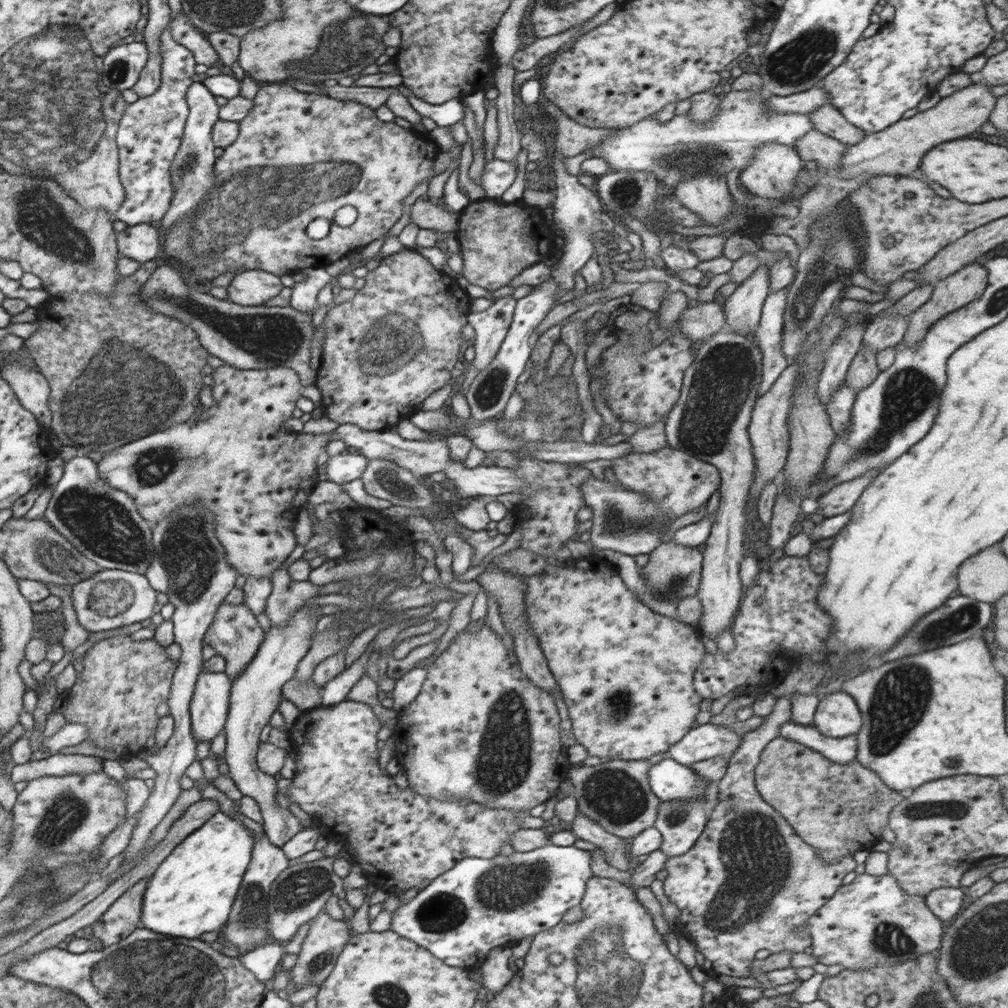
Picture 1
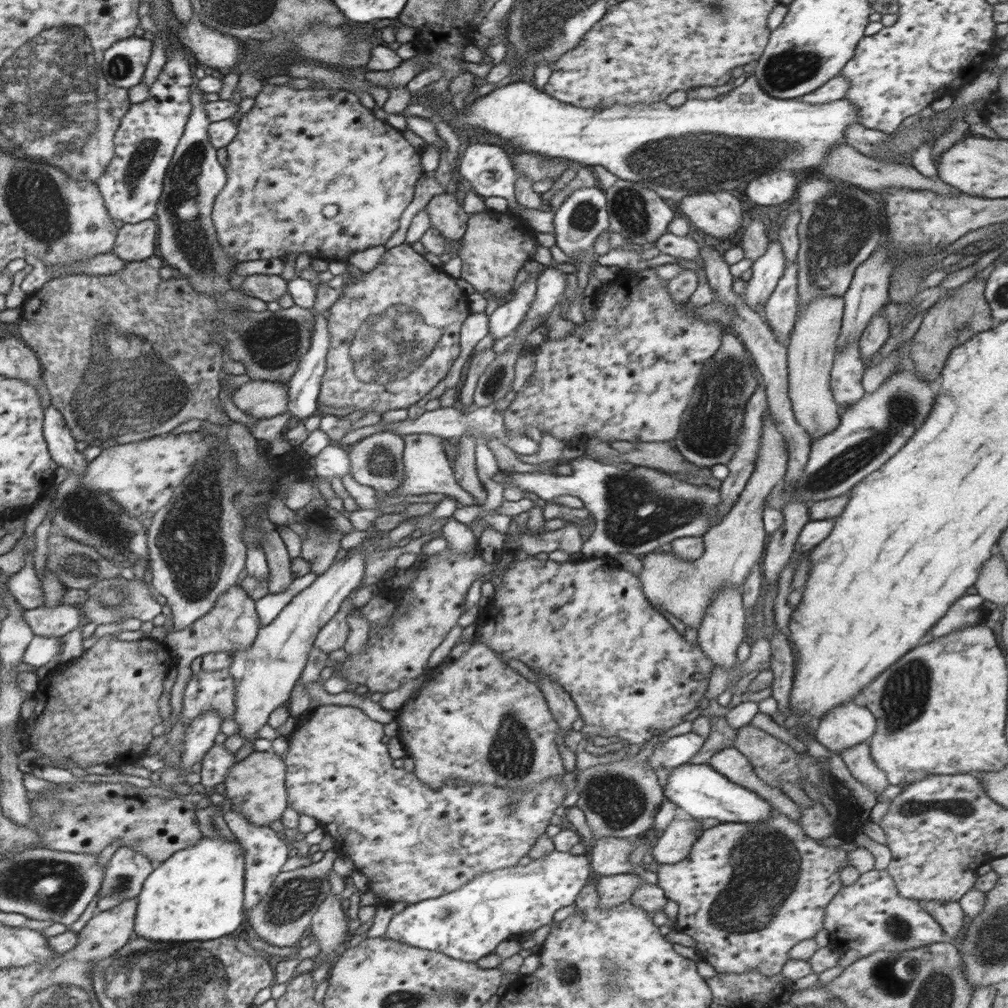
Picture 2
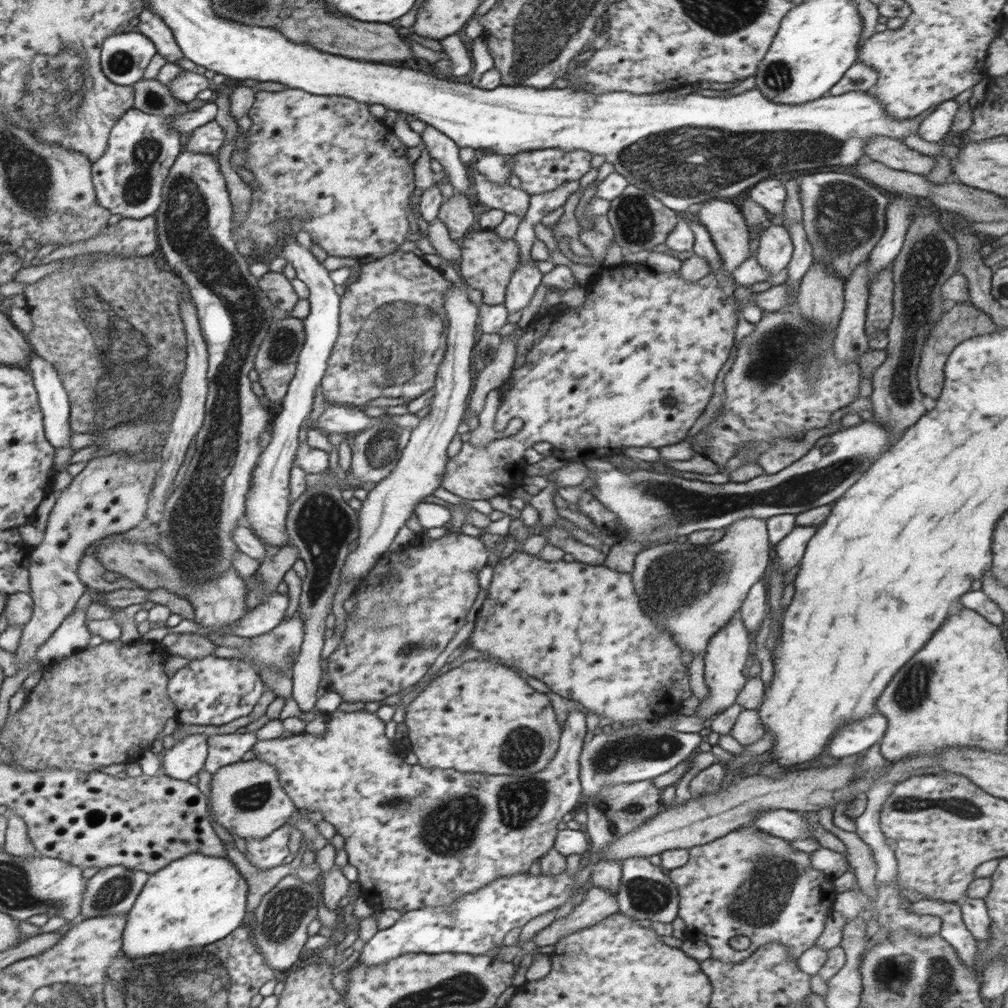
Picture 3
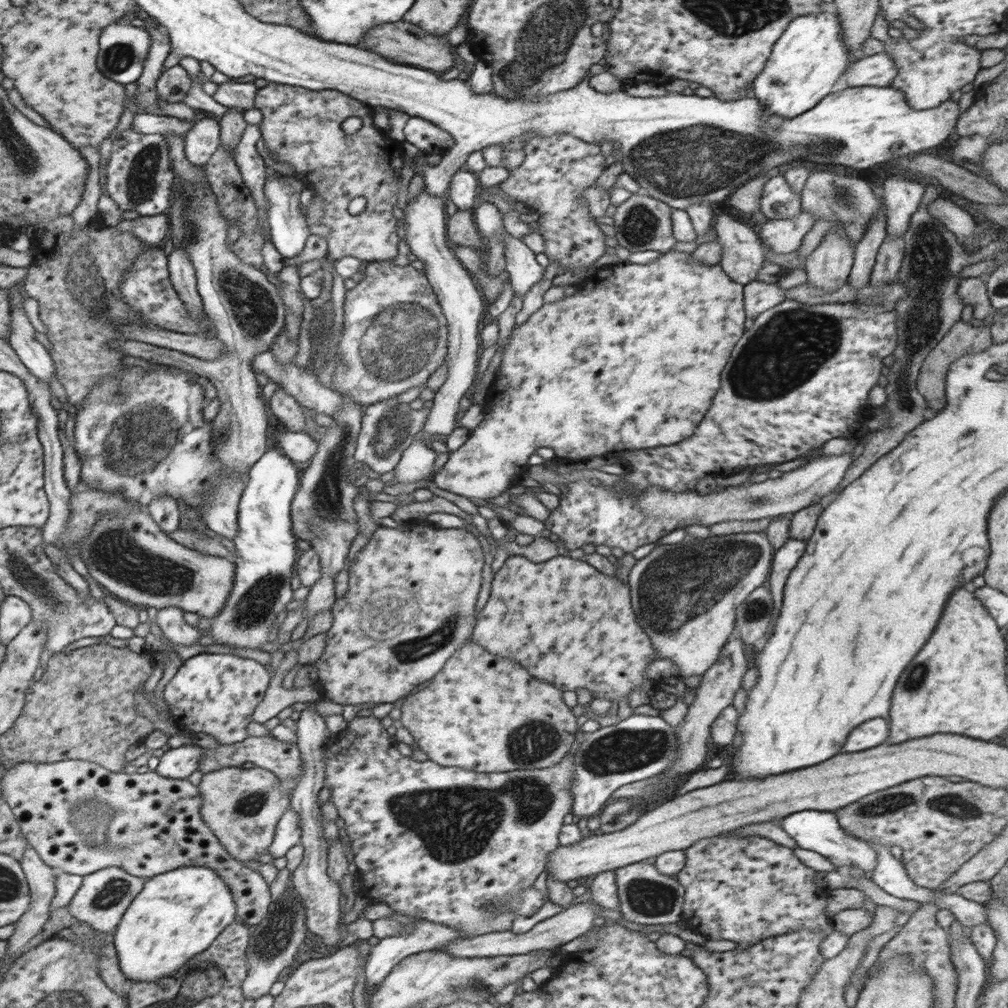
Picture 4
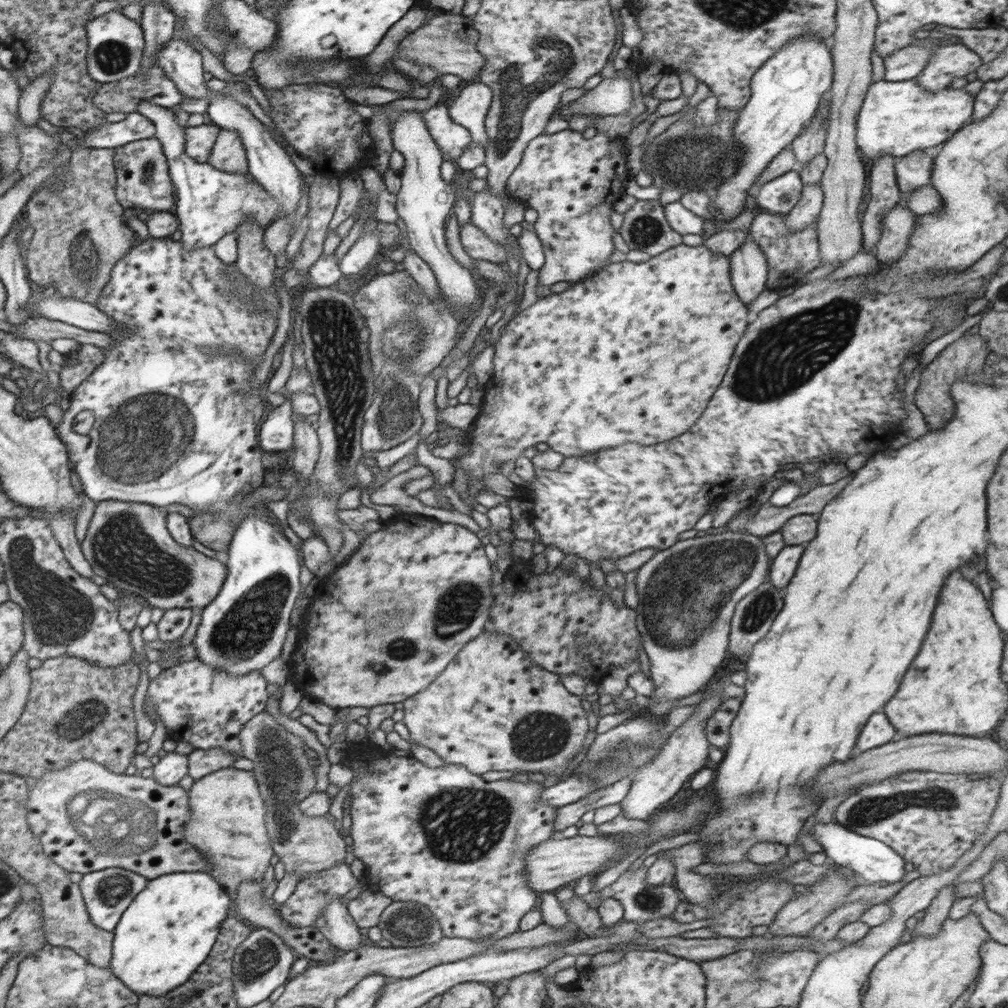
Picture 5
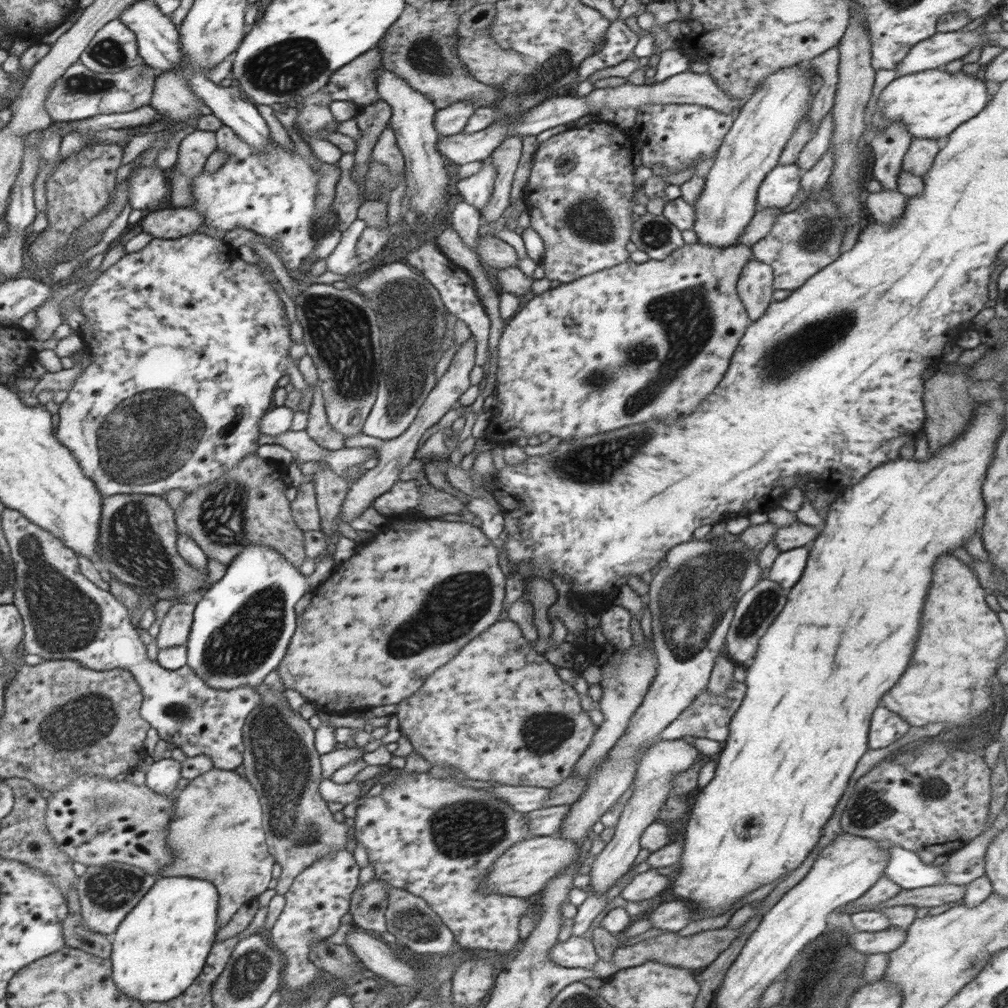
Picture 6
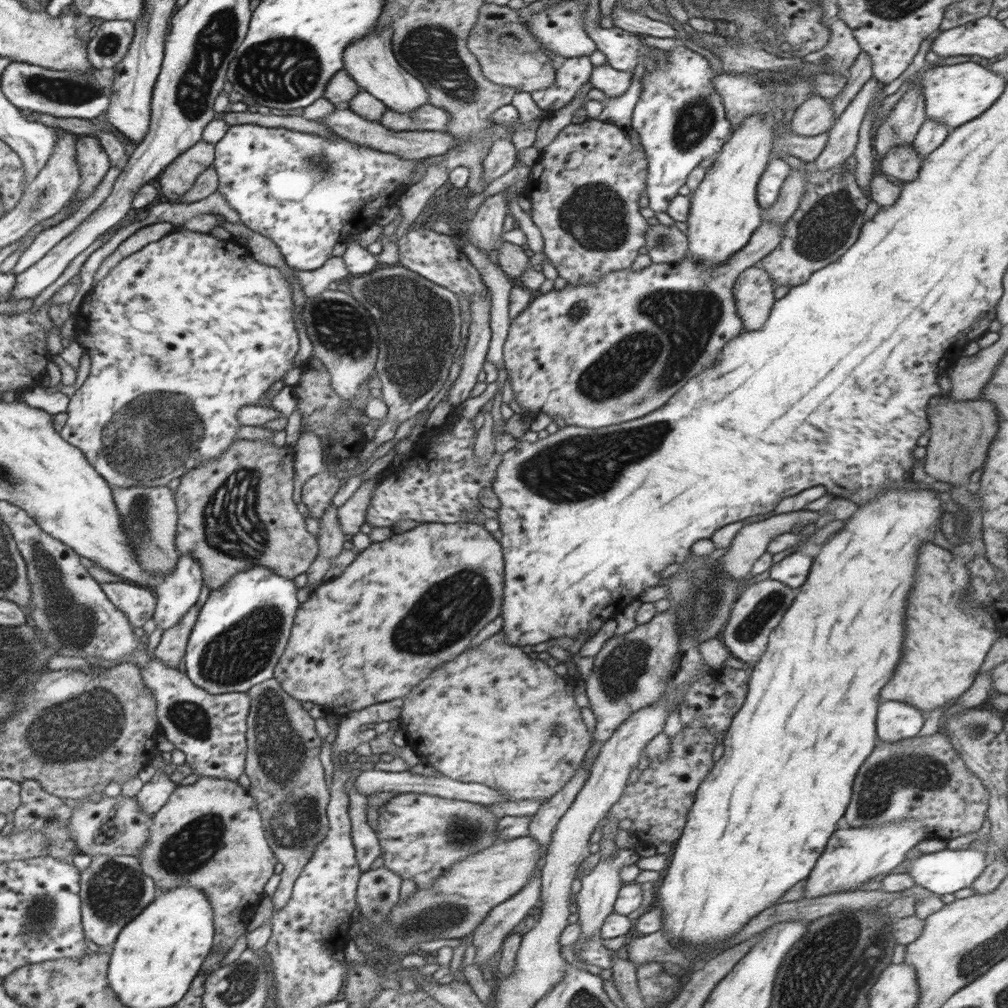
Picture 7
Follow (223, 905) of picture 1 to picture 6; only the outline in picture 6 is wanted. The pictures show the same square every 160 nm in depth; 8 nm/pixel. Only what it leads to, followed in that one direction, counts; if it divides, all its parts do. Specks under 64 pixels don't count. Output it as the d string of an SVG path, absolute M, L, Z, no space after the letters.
M158 877L148 893L138 901L122 922L122 930L114 934L111 944L113 981L131 999L149 1003L172 1001L197 979L206 964L218 930L219 894L212 882L192 877Z

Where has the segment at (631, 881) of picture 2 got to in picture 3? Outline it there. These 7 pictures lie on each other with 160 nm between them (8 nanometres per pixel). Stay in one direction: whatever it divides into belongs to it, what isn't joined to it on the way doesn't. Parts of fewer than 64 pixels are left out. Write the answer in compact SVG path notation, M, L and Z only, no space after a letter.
M591 887L585 892L586 897L566 916L553 921L531 939L536 947L556 944L568 934L598 924L607 916L618 912L617 895L602 887Z

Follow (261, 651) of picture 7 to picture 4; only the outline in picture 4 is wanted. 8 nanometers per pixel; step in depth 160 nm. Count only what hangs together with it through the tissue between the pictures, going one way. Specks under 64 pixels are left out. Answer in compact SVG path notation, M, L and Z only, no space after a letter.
M274 444L261 456L260 460L249 471L245 490L239 500L238 534L233 540L236 546L236 557L232 558L235 564L234 584L227 598L224 608L218 616L210 618L212 631L210 636L218 644L226 644L236 648L256 648L264 642L269 642L269 632L276 620L285 610L286 604L292 601L292 594L296 586L294 574L296 558L299 556L296 547L296 538L291 529L291 502L299 487L299 466L294 464Z

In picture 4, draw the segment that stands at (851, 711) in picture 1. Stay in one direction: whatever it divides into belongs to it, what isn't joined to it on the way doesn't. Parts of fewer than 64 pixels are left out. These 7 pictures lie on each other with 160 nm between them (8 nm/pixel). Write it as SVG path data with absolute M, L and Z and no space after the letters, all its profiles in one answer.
M873 718L860 724L850 732L846 744L842 747L842 753L860 752L875 746L880 746L889 736L889 724L887 719Z

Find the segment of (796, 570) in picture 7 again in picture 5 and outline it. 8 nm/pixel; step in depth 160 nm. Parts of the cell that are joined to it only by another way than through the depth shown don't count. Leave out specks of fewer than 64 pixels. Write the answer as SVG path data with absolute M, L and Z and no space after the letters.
M807 543L784 545L784 548L771 559L768 580L776 588L785 588L790 582L806 547Z

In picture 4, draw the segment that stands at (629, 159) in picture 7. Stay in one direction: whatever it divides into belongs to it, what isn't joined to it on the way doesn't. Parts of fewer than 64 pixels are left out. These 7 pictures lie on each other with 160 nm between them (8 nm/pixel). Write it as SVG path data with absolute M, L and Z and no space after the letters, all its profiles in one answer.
M560 133L560 134L552 134L550 136L532 137L530 138L530 140L528 140L528 142L526 142L525 146L523 147L523 150L526 156L522 164L516 167L516 169L508 169L510 174L509 178L500 184L500 188L503 194L508 195L510 198L514 200L526 202L526 205L528 205L531 210L535 210L538 214L540 214L540 219L538 220L538 224L540 224L540 227L536 232L540 233L544 237L545 241L544 254L548 257L548 260L550 260L550 262L556 262L559 268L562 269L570 268L570 270L576 267L588 268L589 266L595 266L597 260L605 254L607 248L606 239L604 239L605 234L599 228L599 224L597 224L596 220L594 220L594 218L590 215L588 202L582 196L582 194L585 189L596 186L596 182L600 177L600 175L602 174L602 171L606 169L604 168L605 164L604 161L606 158L600 152L600 144L597 143L590 144L588 142L580 140L579 138L576 138L575 136L572 136L571 134Z

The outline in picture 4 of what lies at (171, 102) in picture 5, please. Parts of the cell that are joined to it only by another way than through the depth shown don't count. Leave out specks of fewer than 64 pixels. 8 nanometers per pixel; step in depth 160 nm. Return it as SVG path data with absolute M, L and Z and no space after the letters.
M174 65L162 71L157 80L157 94L168 102L180 102L186 98L192 88L193 78L182 66Z

